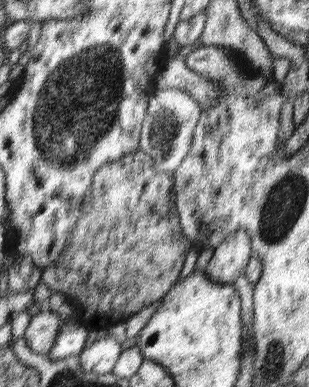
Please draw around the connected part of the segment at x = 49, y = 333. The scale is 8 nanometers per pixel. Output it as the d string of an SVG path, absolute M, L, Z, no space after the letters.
M44 308L43 311L32 316L22 337L31 351L47 356L53 347L62 322L63 318L58 313Z

